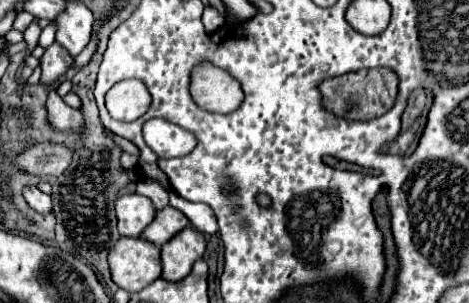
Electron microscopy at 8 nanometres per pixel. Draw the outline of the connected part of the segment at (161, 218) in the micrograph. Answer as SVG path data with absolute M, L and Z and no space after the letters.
M165 207L163 211L157 211L153 223L143 231L141 237L161 247L167 241L171 241L171 237L175 237L179 231L183 231L187 225L189 225L189 219L181 211L173 207Z

